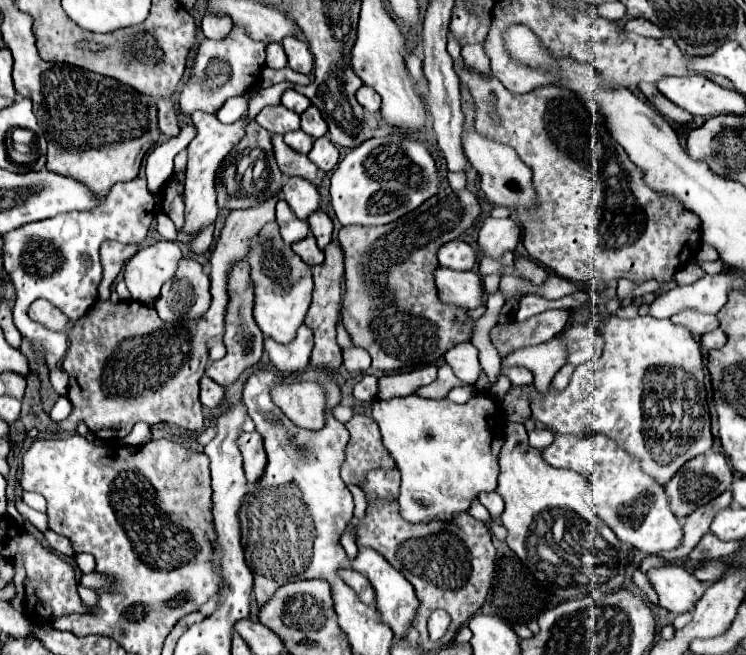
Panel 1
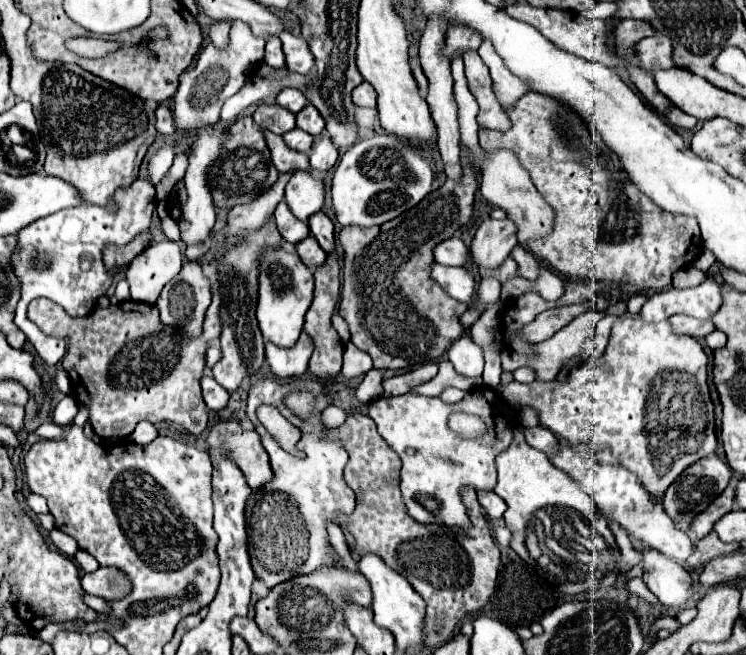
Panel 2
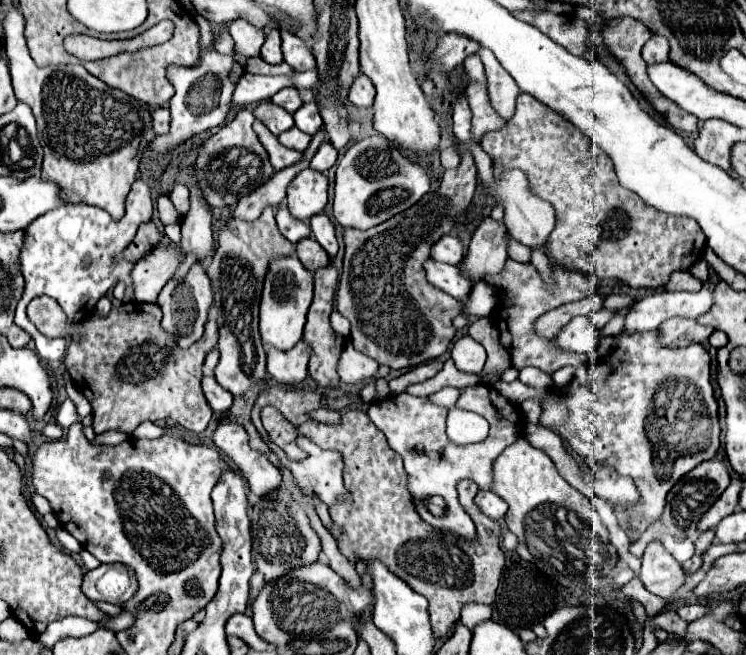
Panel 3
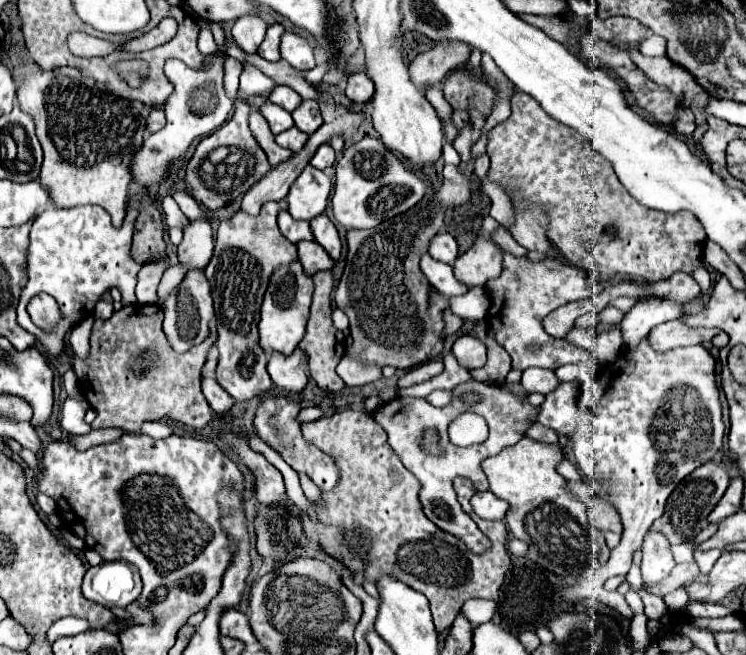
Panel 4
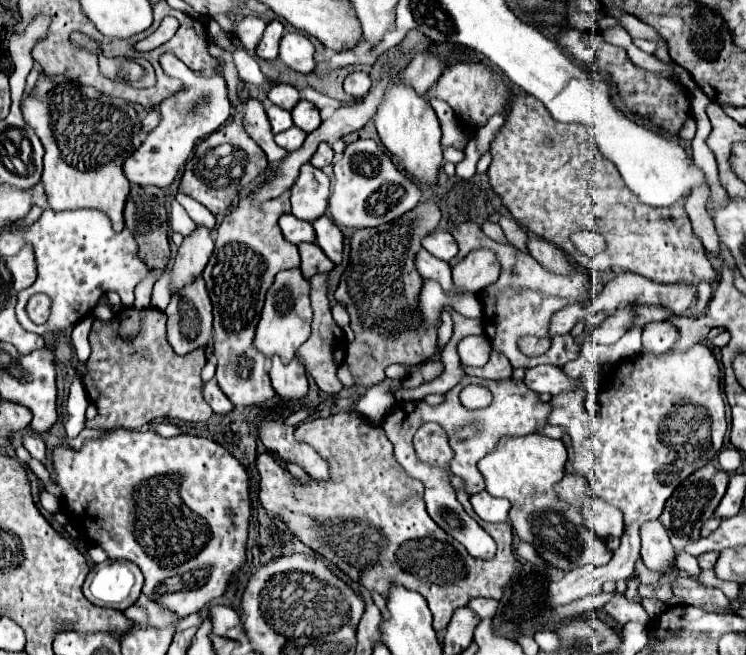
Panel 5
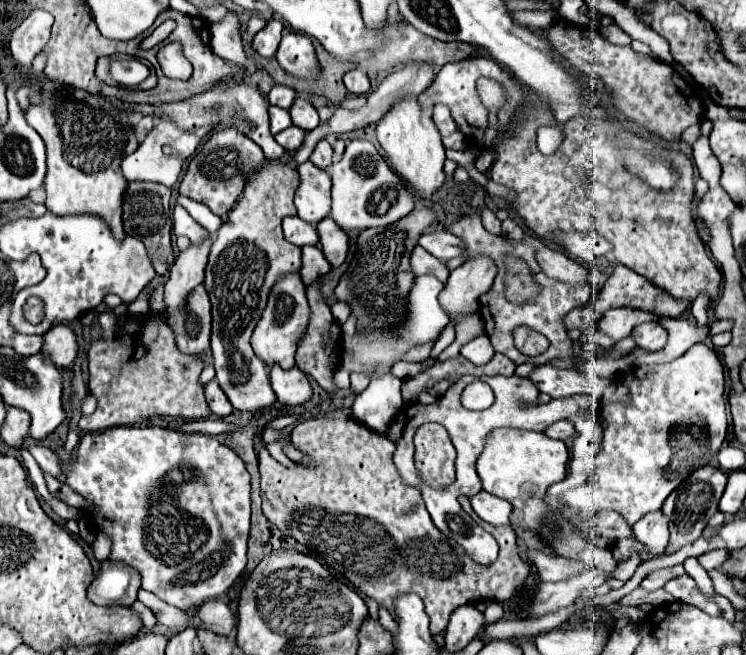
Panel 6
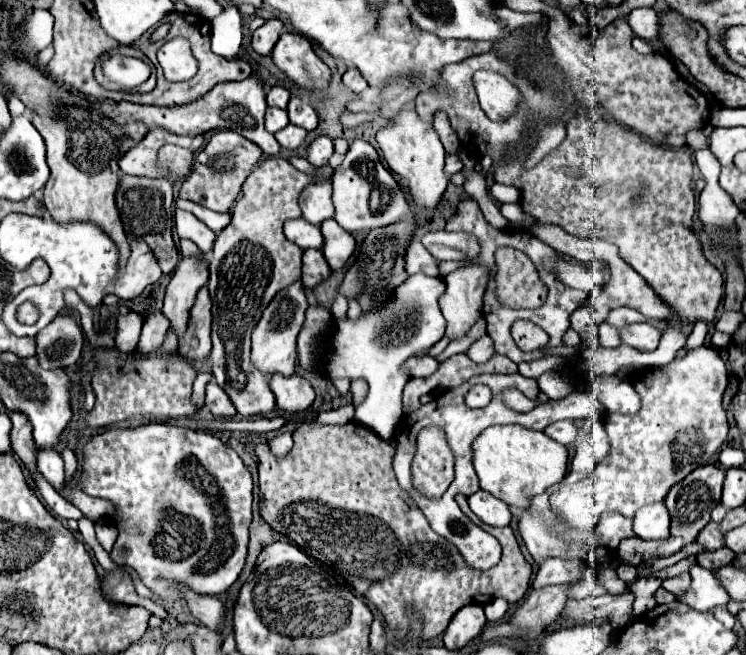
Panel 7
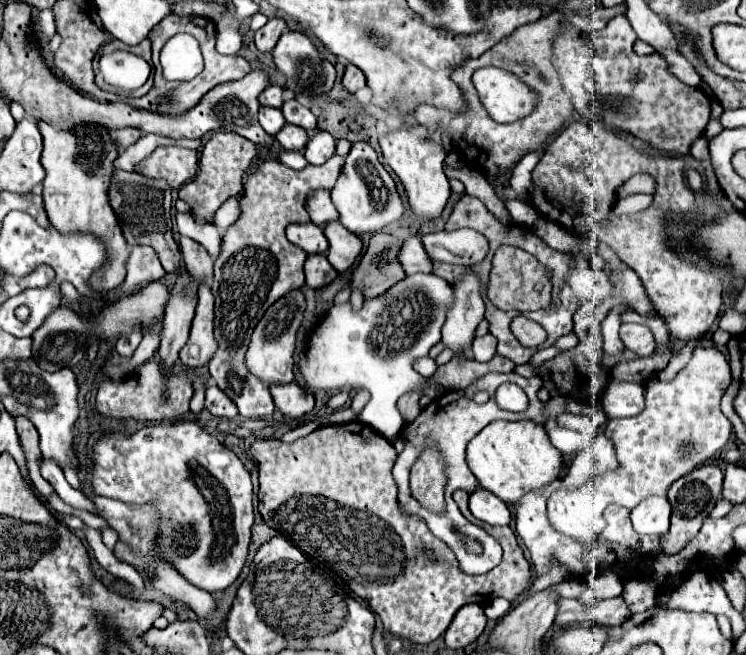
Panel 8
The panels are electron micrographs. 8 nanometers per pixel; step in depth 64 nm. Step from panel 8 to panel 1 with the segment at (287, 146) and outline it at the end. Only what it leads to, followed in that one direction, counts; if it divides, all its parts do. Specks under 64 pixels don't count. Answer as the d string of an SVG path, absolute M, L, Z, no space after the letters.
M302 130L284 134L284 142L286 142L290 148L294 148L296 152L300 152L300 154L308 154L308 152L312 150L312 144L314 144L314 140L312 140L306 132L302 132Z

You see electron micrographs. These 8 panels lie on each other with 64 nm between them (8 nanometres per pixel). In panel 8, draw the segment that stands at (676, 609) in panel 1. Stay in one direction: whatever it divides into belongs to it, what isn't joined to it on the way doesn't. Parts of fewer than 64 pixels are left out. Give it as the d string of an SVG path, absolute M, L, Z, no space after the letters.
M650 496L632 510L632 524L642 534L666 534L670 528L670 502L666 496Z

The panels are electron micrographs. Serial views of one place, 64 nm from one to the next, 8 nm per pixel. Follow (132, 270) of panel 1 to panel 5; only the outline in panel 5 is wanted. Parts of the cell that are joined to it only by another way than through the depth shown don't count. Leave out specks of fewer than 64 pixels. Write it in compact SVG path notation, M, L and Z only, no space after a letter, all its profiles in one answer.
M150 270L148 276L136 286L136 300L134 300L134 306L136 308L148 308L150 306L150 296L152 296L152 288L158 280L158 274L156 270Z

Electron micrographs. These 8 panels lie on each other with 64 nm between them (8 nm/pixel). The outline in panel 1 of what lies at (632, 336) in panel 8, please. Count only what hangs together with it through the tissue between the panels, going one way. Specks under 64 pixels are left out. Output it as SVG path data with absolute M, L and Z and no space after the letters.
M684 310L684 312L678 312L676 316L670 318L674 324L680 324L684 328L688 328L694 336L702 336L710 330L716 330L720 326L718 322L718 316L714 314L702 314L702 312L696 312L696 310Z

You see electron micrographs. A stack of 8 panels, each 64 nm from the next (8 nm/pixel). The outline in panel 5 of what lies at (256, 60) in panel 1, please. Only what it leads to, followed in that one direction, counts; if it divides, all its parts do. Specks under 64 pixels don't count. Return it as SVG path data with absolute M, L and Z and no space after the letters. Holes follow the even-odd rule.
M244 16L240 22L234 24L234 36L250 54L254 54L264 30L266 30L266 22L258 16ZM164 54L160 58L162 70L178 78L184 88L164 100L158 110L162 114L162 122L158 128L154 128L148 138L142 142L142 146L124 162L124 174L130 182L138 186L168 186L172 184L178 168L186 162L188 154L192 152L194 144L208 136L210 132L218 130L232 114L232 106L226 98L226 82L222 80L222 74L212 74L212 76L196 76L182 60L178 60L172 54Z

